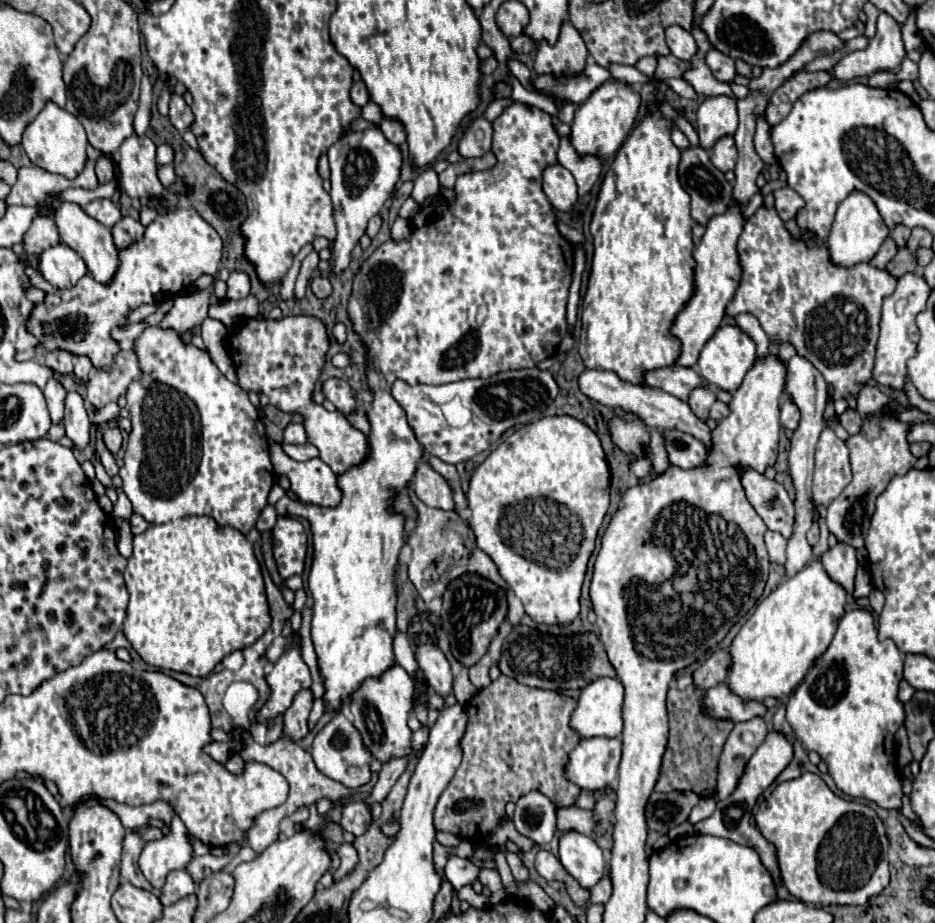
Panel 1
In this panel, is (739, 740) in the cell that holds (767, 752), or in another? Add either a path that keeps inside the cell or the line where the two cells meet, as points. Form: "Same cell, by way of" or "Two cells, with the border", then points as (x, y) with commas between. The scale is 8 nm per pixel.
Two cells, with the border (717, 802), (726, 800), (734, 792), (738, 779), (744, 773), (748, 759), (764, 742), (768, 731)

